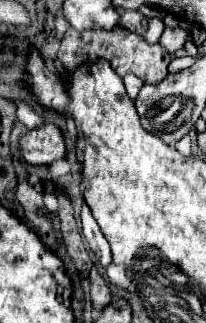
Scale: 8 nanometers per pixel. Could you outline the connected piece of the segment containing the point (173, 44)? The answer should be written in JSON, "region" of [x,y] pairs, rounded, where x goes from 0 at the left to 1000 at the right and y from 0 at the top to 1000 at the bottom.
{"region":[[[869,80],[859,87],[801,87],[772,136],[801,142],[840,167],[840,161],[859,161],[859,155],[888,149],[888,136],[908,130],[908,118],[917,118],[917,105],[888,87],[869,87]]]}

